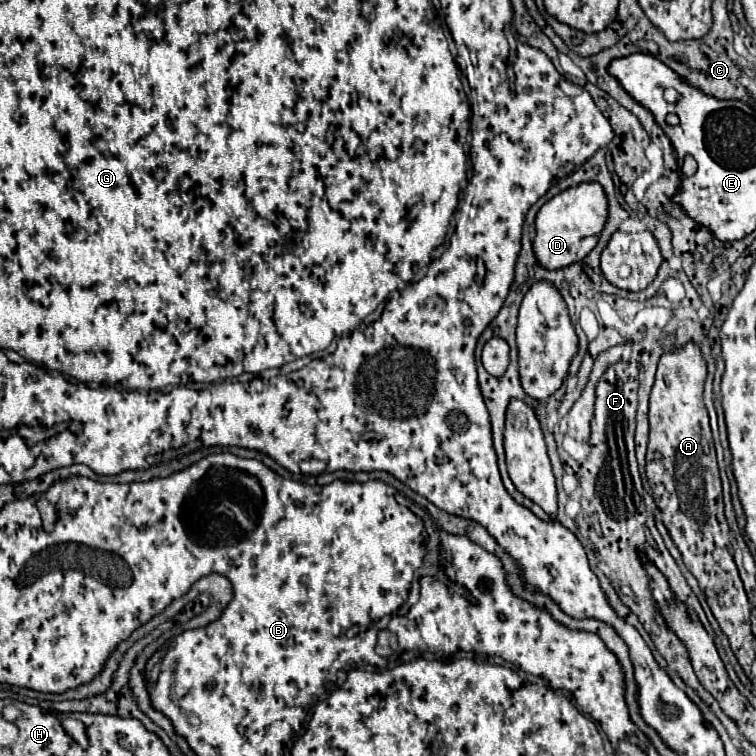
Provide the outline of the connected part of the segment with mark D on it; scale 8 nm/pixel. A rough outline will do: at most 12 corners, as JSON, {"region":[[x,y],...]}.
{"region":[[599,182],[545,202],[539,264],[557,270],[595,248],[609,202]]}

